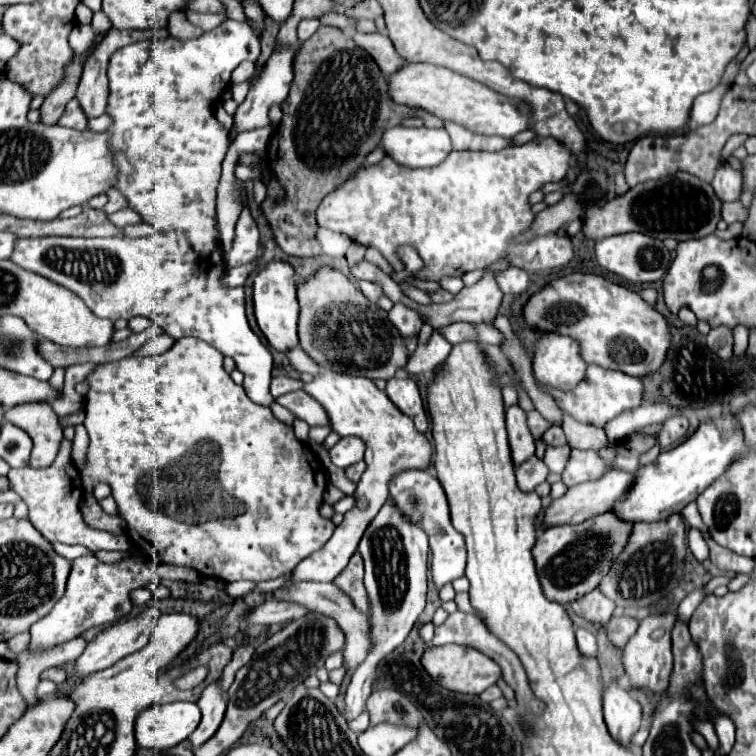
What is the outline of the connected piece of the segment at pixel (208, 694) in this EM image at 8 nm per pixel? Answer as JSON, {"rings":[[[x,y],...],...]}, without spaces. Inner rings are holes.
{"rings":[[[212,683],[202,691],[202,697],[198,699],[198,707],[202,711],[202,721],[200,721],[198,729],[188,737],[192,749],[204,745],[218,731],[218,727],[224,719],[226,701],[224,701],[222,691],[218,689],[218,683]]]}

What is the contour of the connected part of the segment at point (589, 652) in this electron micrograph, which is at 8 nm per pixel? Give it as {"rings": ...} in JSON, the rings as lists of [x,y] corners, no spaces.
{"rings":[[[578,627],[578,649],[580,649],[580,655],[584,657],[596,657],[598,653],[598,641],[596,641],[596,635],[592,631],[588,631],[586,627]]]}

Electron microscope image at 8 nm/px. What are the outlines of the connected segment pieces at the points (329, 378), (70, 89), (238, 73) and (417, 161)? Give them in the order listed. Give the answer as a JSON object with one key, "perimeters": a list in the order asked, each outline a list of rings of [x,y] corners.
{"perimeters":[[[[320,365],[318,375],[310,383],[304,383],[302,387],[310,397],[314,397],[324,411],[328,413],[330,427],[340,437],[360,437],[366,445],[366,471],[362,479],[358,481],[358,489],[354,493],[356,507],[344,515],[344,521],[336,527],[334,535],[328,539],[328,543],[306,557],[296,569],[290,579],[290,583],[296,583],[296,579],[312,579],[312,581],[334,581],[336,575],[340,575],[352,553],[356,551],[368,523],[374,519],[374,515],[380,511],[384,501],[388,499],[388,487],[390,481],[408,469],[428,469],[432,459],[432,447],[424,435],[420,435],[414,429],[412,419],[408,419],[404,413],[400,413],[388,395],[380,391],[372,379],[364,379],[358,375],[346,375],[336,373],[328,367]]],[[[74,55],[72,59],[72,67],[68,69],[68,75],[64,77],[62,87],[56,87],[56,91],[52,91],[52,95],[48,95],[48,99],[44,99],[42,107],[40,107],[40,123],[44,125],[56,125],[58,119],[64,113],[66,103],[76,95],[76,85],[78,85],[78,77],[82,75],[82,59],[86,55]]],[[[244,61],[240,63],[234,71],[232,71],[232,77],[230,77],[230,83],[236,85],[236,83],[242,83],[242,81],[248,81],[254,73],[254,63],[252,61]]],[[[394,127],[384,133],[384,151],[406,167],[436,167],[452,151],[446,129]]]]}

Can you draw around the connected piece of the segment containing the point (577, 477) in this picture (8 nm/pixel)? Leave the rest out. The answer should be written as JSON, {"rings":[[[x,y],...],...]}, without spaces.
{"rings":[[[572,449],[572,457],[568,461],[568,467],[562,473],[562,481],[568,487],[574,487],[578,483],[584,483],[588,479],[598,479],[608,467],[604,465],[602,457],[594,451],[578,451]]]}

